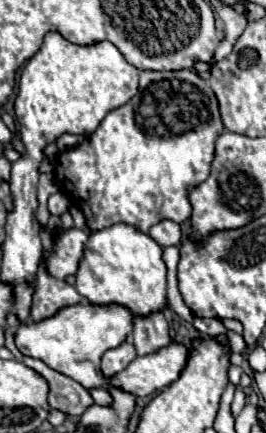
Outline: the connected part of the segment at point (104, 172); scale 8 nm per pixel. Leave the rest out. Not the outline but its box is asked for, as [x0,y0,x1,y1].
[55,70,223,232]

